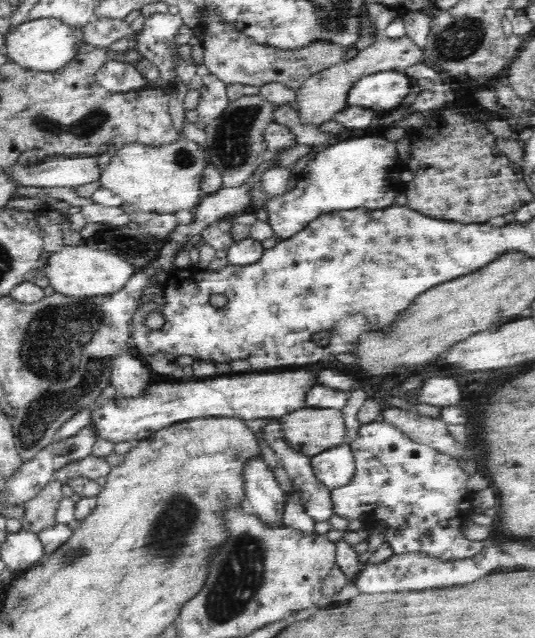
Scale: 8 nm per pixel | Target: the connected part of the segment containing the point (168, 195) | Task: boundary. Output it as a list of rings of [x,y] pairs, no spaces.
[[[186,136],[176,144],[151,147],[145,144],[125,144],[102,168],[99,185],[113,191],[140,212],[193,212],[203,192],[200,178],[205,151]]]

